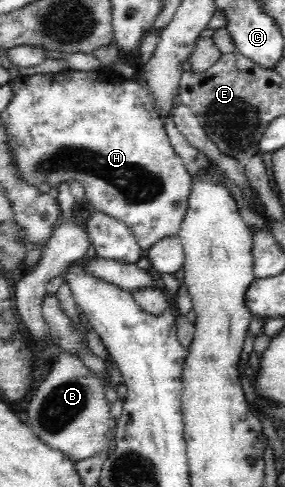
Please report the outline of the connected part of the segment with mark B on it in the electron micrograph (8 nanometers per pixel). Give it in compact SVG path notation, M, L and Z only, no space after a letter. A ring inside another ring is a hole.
M62 351L58 363L52 367L48 377L38 385L36 393L30 397L26 407L26 425L40 438L41 442L66 454L73 462L96 456L107 448L108 429L111 427L110 403L106 400L103 379L88 370L81 359Z

